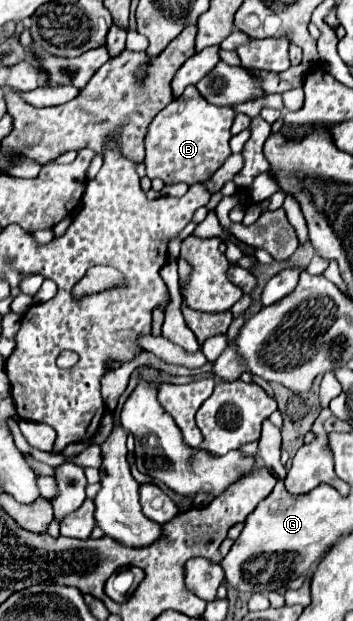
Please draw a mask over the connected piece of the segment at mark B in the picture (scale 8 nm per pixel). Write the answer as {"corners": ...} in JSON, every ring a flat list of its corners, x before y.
{"corners":[[194,86,186,88,182,96,170,102,160,114,152,120,148,136,146,136,146,176,160,178,164,184,186,182,198,184,206,182,230,156,230,128,236,112,232,108,212,106,198,96]]}

